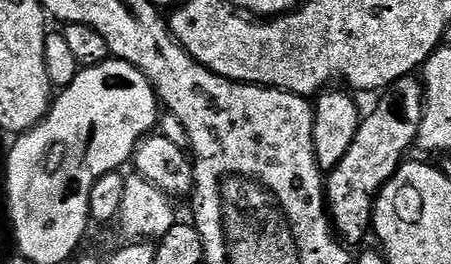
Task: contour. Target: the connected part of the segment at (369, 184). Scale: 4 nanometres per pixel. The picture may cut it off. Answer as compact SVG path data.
M416 74L407 77L399 77L391 86L380 92L377 104L373 107L373 112L366 114L359 125L358 140L374 139L377 143L385 143L385 153L359 153L359 151L348 151L343 161L336 166L333 172L326 178L326 206L330 214L334 228L341 234L342 242L346 246L356 247L372 230L373 209L377 202L377 195L385 187L387 181L391 179L400 167L401 162L406 160L409 150L414 150L417 134L421 128L421 122L425 116L425 85Z

